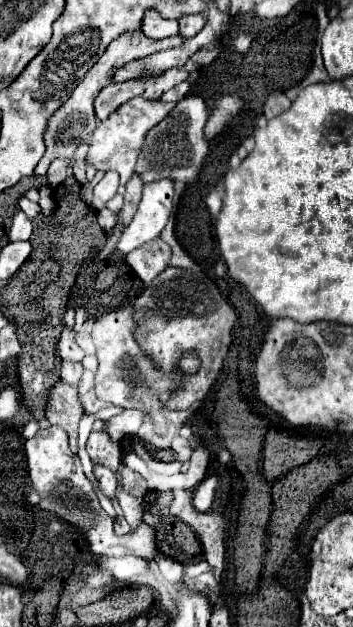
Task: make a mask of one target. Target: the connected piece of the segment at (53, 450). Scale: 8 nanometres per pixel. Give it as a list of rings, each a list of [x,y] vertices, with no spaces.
[[[49,426],[45,430],[39,430],[33,438],[25,442],[27,448],[27,466],[29,466],[29,478],[33,482],[33,488],[41,494],[39,506],[43,510],[49,510],[57,514],[59,518],[67,520],[69,524],[77,526],[87,542],[89,550],[97,556],[127,556],[135,554],[141,558],[149,558],[151,548],[155,546],[155,534],[153,530],[142,520],[135,534],[117,536],[113,530],[113,518],[107,516],[107,512],[101,508],[97,494],[91,488],[91,482],[83,474],[81,460],[77,454],[69,448],[69,436],[61,426]]]

